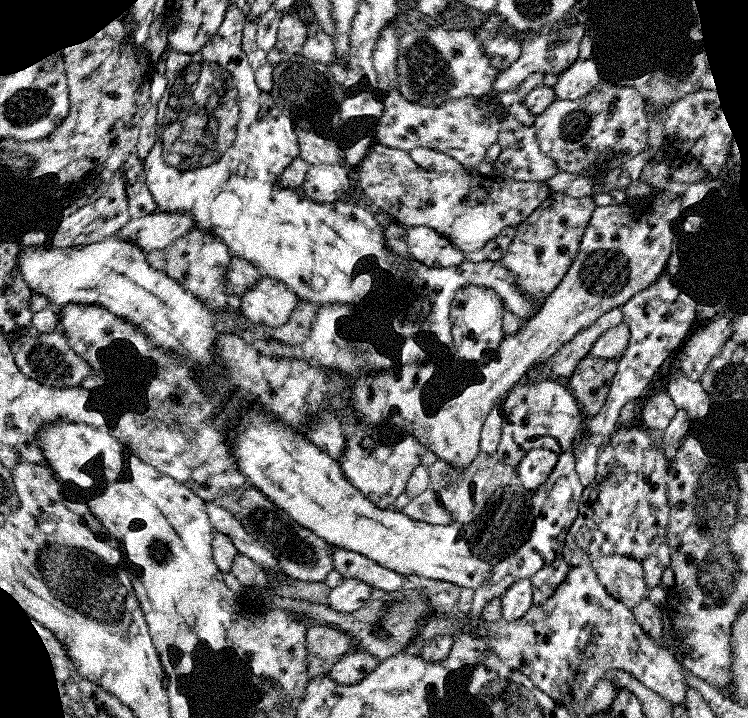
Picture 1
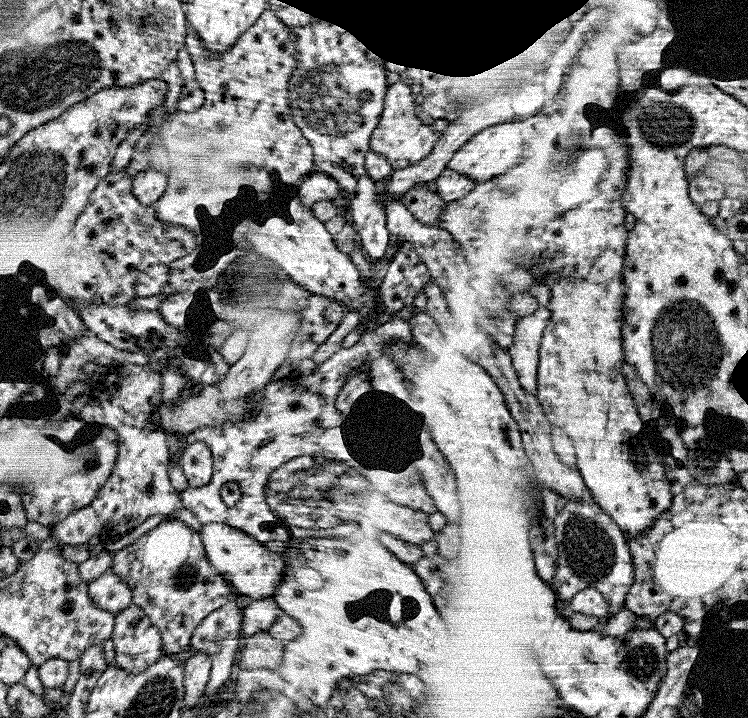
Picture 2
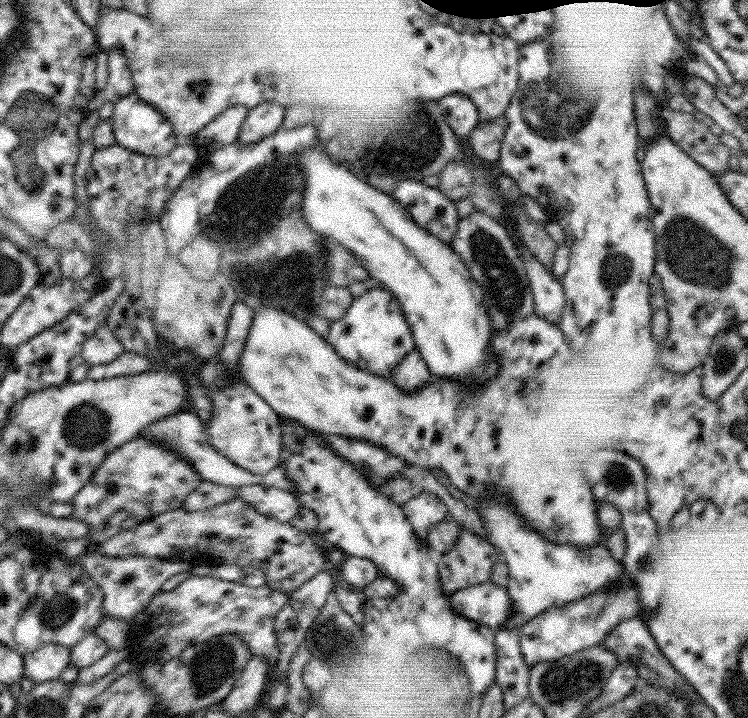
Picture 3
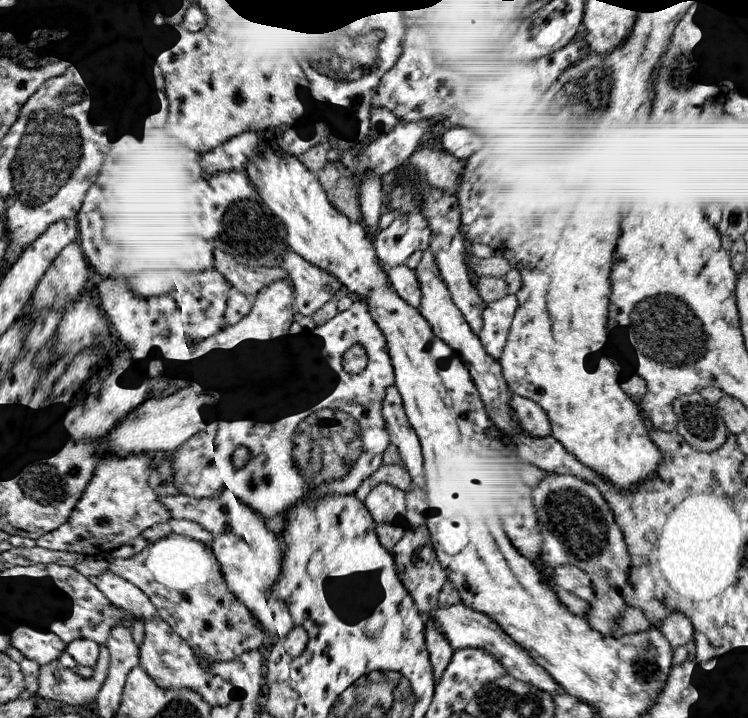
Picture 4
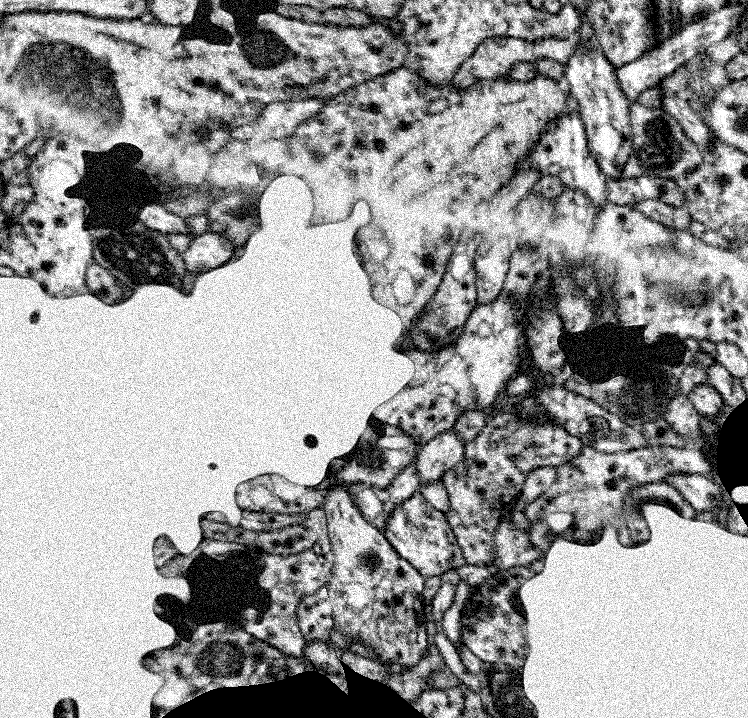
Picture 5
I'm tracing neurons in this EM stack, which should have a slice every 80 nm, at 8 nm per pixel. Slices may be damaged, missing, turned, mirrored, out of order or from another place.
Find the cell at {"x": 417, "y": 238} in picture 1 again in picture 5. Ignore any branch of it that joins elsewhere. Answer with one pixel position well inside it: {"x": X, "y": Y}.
{"x": 446, "y": 450}

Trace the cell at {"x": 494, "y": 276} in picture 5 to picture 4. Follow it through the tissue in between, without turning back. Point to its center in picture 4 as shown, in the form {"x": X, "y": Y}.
{"x": 382, "y": 502}

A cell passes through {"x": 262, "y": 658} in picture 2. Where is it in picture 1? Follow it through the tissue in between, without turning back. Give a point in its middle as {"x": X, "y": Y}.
{"x": 315, "y": 148}

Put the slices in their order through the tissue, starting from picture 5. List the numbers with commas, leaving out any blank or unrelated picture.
5, 3, 1, 4, 2

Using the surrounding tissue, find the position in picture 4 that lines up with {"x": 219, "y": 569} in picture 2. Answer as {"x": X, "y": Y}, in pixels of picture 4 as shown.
{"x": 241, "y": 601}

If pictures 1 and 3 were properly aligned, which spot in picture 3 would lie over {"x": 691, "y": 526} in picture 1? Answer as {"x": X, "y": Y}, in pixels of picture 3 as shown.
{"x": 60, "y": 160}

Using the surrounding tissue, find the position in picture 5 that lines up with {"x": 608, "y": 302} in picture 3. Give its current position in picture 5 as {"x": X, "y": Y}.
{"x": 300, "y": 63}

